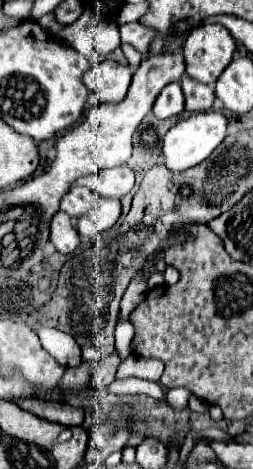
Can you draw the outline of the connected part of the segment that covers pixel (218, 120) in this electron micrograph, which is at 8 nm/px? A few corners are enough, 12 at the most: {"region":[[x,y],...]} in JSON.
{"region":[[227,116],[179,120],[163,140],[169,170],[201,164],[227,136]]}

